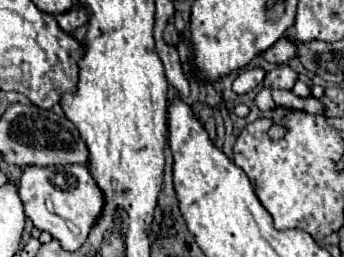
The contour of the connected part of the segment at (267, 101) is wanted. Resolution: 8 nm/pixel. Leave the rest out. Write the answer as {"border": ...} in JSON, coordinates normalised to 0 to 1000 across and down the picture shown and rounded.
{"border":[[[767,339],[744,366],[741,405],[765,436],[802,424],[805,416],[791,385],[788,346],[776,339]]]}

